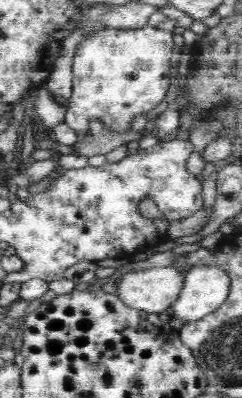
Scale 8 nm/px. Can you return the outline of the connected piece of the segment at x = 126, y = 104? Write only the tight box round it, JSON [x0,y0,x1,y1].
[64,28,172,136]

